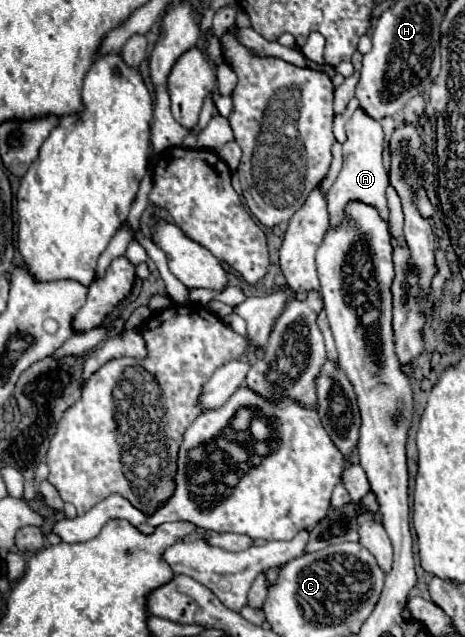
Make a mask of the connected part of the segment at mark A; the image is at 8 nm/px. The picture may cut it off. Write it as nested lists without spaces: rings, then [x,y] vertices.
[[[358,108],[352,118],[346,122],[346,136],[348,140],[344,142],[344,166],[342,166],[342,172],[338,174],[334,186],[330,188],[326,200],[328,200],[328,212],[330,212],[330,226],[332,228],[338,228],[344,220],[346,220],[346,206],[350,202],[364,202],[372,208],[378,210],[380,218],[384,222],[390,222],[390,210],[388,210],[388,202],[386,202],[386,188],[388,188],[388,174],[386,174],[386,168],[384,168],[384,162],[382,162],[382,150],[384,150],[384,132],[382,132],[382,126],[380,122],[374,122],[372,118],[366,118],[366,114],[362,114],[362,108]]]

